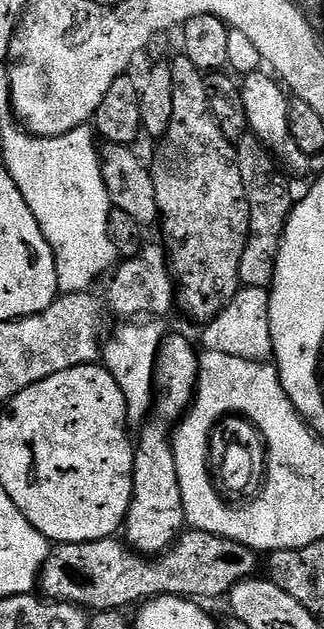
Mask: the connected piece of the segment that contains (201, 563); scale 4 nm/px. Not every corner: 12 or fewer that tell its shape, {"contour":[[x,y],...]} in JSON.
{"contour":[[196,530],[153,559],[117,538],[57,544],[39,592],[90,613],[206,602],[256,573]]}

